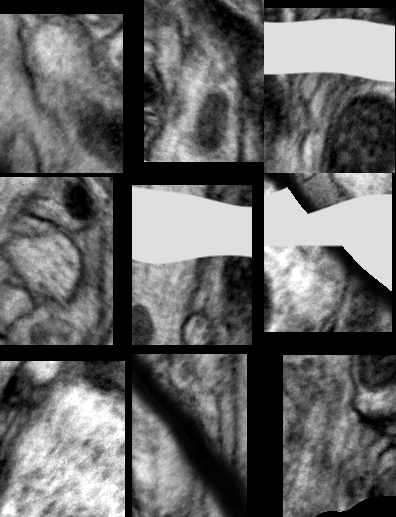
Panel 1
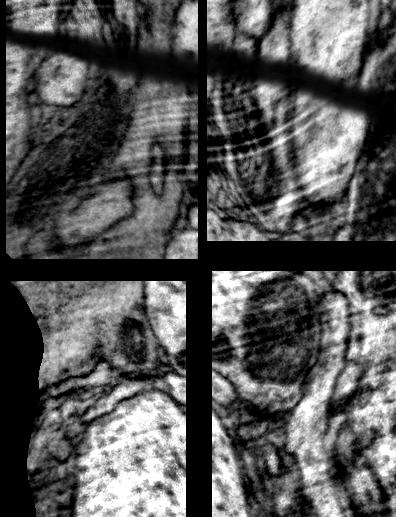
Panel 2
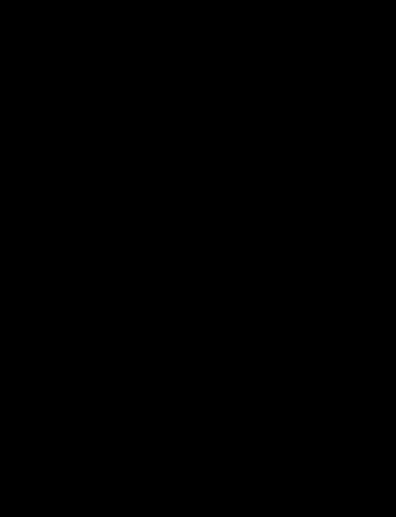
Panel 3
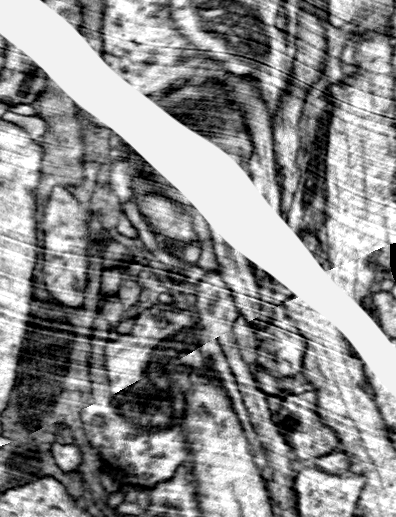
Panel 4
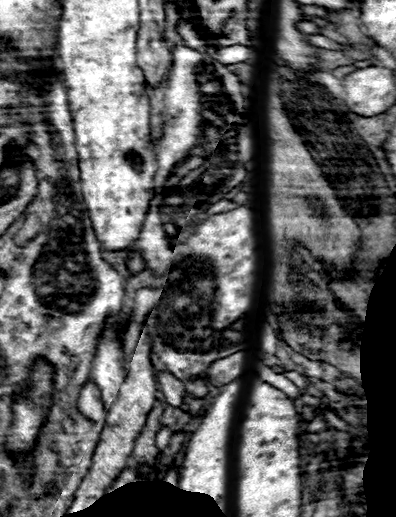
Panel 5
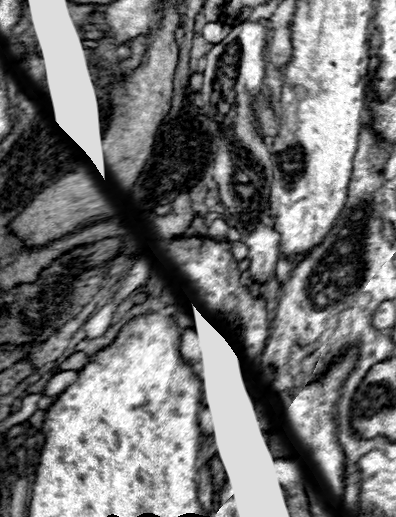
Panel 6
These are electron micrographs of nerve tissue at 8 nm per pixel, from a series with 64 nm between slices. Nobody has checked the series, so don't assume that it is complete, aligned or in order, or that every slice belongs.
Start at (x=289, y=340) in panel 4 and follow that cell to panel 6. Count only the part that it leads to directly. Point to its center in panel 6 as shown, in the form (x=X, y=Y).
(x=386, y=316)

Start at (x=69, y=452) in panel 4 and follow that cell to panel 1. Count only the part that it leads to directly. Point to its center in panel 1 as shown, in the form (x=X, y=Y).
(x=41, y=367)

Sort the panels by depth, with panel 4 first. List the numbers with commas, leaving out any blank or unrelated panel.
4, 1, 2, 5, 6

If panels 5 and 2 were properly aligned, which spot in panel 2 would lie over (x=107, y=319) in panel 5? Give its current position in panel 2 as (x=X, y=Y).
(x=341, y=310)

